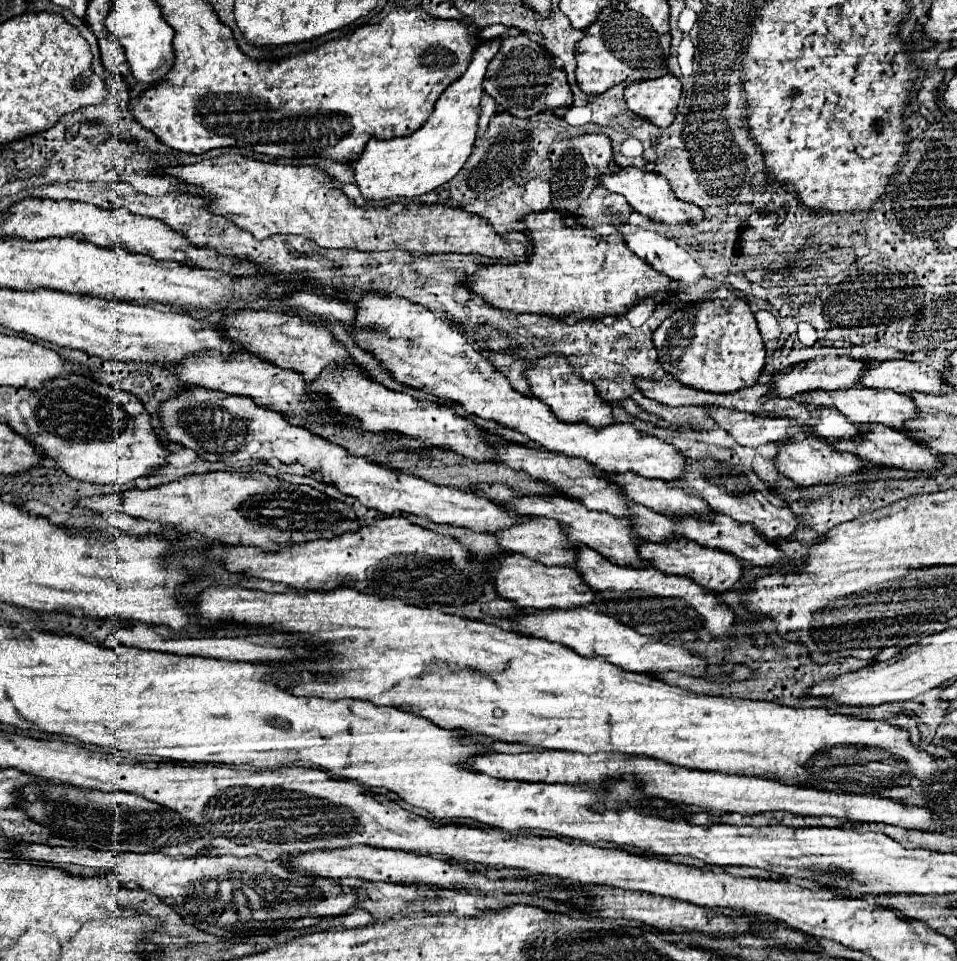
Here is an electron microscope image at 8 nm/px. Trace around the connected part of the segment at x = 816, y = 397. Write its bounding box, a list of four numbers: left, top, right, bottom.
[796,387,918,431]

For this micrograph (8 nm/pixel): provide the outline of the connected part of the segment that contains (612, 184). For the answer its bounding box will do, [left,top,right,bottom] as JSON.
[600,167,704,225]

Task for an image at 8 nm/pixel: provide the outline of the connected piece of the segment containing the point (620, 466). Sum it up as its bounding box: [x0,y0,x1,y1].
[356,295,686,481]

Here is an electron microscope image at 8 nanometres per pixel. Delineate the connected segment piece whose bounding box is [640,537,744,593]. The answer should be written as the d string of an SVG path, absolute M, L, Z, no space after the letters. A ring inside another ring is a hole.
M676 537L672 541L668 541L666 545L662 543L648 543L642 541L640 543L640 555L642 559L648 559L654 567L658 567L662 573L668 575L684 575L690 577L694 583L698 583L700 587L708 589L708 591L716 591L716 593L726 593L732 589L734 583L738 583L738 579L744 573L742 561L736 559L732 553L724 553L724 551L716 551L710 547L700 547L698 543L692 543L684 537Z

